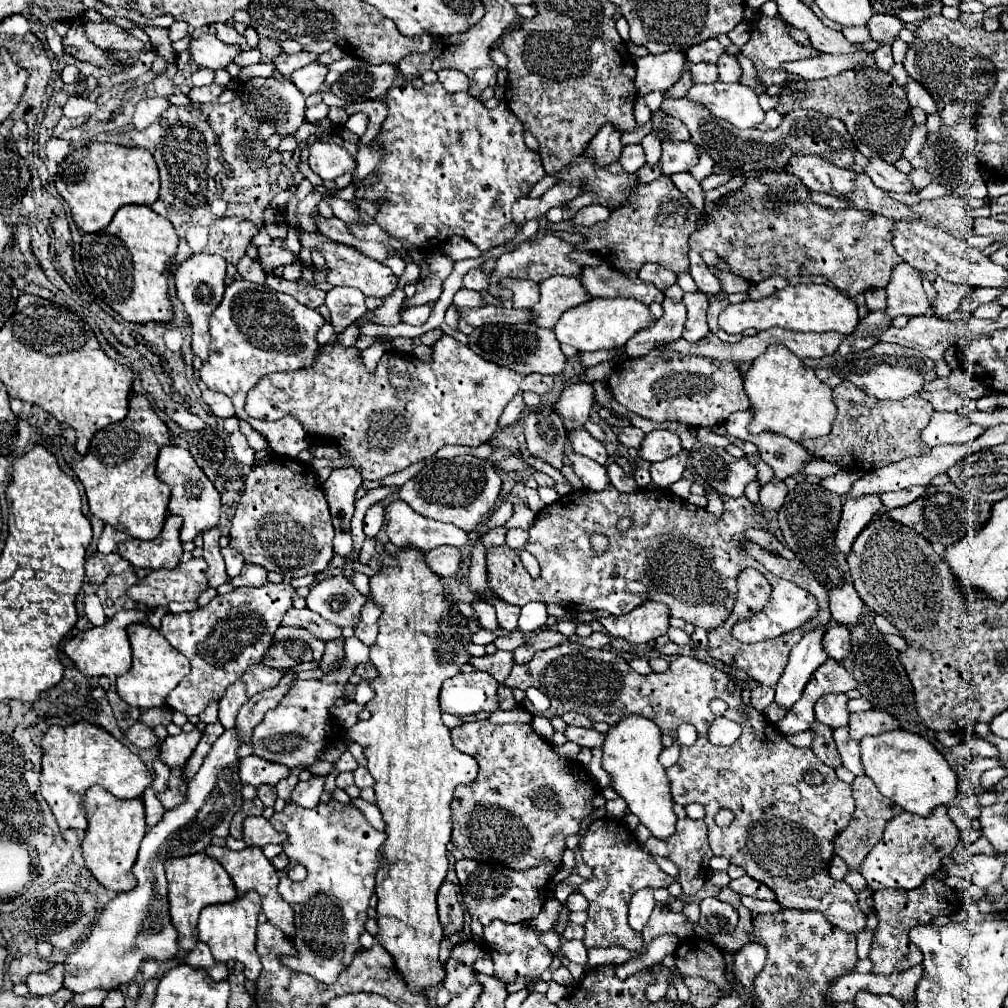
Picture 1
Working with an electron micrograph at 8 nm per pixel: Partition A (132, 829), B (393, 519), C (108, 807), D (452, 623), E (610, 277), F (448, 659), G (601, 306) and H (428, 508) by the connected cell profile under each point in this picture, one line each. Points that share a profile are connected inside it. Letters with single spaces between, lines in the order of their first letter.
A C
B
D F
E
G
H

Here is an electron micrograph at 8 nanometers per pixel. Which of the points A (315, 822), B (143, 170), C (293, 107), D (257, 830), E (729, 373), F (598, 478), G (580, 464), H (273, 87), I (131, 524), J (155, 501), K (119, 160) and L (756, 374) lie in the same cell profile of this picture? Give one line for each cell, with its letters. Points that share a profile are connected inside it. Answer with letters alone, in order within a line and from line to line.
A
B K
C H
D
E
F G
I J
L

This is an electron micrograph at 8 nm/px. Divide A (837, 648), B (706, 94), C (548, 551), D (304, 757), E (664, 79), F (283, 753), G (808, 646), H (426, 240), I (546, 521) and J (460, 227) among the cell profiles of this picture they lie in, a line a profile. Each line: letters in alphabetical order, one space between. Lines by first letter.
A
B
C I
D F
E
G
H J

